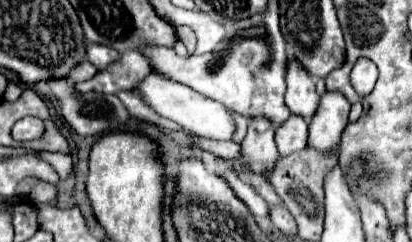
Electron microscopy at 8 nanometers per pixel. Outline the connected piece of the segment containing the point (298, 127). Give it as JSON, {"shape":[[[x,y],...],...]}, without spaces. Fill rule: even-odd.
{"shape":[[[290,116],[290,120],[276,130],[278,152],[282,156],[300,152],[306,148],[306,138],[308,138],[308,122],[300,116]]]}

